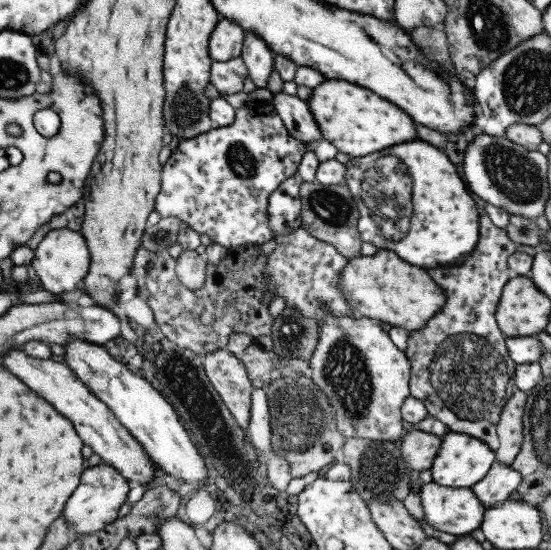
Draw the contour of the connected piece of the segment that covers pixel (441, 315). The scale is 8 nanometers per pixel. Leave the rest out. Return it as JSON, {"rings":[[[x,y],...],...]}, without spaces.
{"rings":[[[478,208],[478,234],[478,242],[476,242],[474,250],[466,256],[464,262],[459,266],[427,269],[428,276],[430,276],[435,284],[443,291],[445,298],[444,306],[442,306],[442,310],[439,310],[436,314],[432,314],[432,318],[428,318],[428,322],[426,322],[426,326],[424,326],[424,328],[408,332],[404,354],[406,355],[406,358],[408,358],[408,362],[410,364],[409,395],[420,400],[420,402],[424,405],[424,408],[428,411],[428,415],[440,420],[440,422],[443,422],[449,431],[452,431],[453,433],[467,434],[469,437],[477,438],[480,442],[484,442],[485,445],[488,445],[490,450],[495,451],[499,445],[497,434],[495,433],[495,426],[498,422],[504,403],[508,400],[512,390],[515,388],[512,380],[515,371],[515,364],[508,356],[505,348],[506,336],[504,336],[502,331],[500,331],[497,327],[494,312],[504,284],[508,280],[508,256],[516,250],[516,244],[508,238],[504,229],[496,228],[496,226],[490,222],[490,219],[486,216],[483,208]]]}

